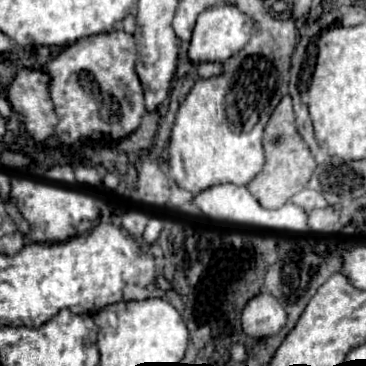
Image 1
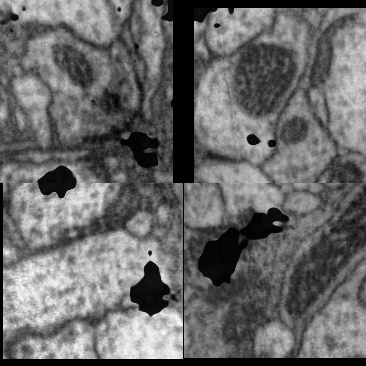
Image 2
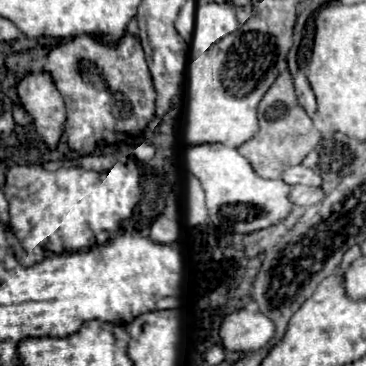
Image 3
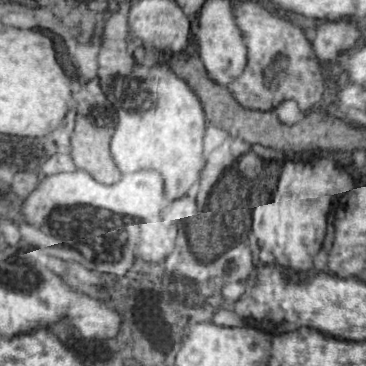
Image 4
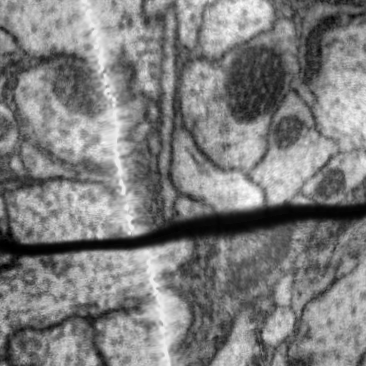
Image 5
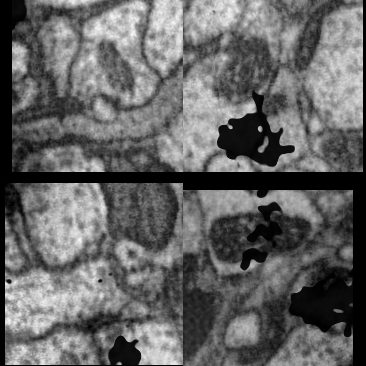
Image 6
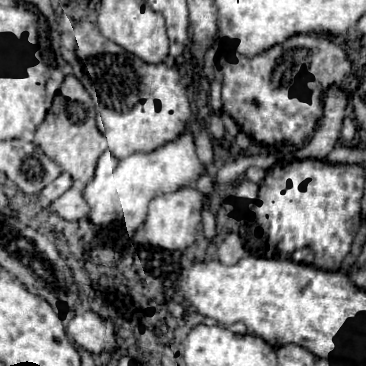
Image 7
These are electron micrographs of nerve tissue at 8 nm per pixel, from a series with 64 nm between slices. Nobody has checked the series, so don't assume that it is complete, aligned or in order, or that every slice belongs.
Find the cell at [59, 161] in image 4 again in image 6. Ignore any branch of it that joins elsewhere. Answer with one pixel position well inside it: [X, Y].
[311, 164]

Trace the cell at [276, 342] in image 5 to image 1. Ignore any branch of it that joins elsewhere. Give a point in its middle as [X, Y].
[264, 316]

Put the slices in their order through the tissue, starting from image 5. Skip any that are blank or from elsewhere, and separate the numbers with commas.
5, 7, 2, 3, 1, 6, 4

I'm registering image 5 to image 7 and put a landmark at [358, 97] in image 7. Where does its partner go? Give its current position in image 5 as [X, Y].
[8, 126]

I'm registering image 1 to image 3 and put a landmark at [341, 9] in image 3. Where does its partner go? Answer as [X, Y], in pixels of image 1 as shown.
[341, 31]

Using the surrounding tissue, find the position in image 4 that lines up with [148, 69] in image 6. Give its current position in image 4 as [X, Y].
[239, 75]

